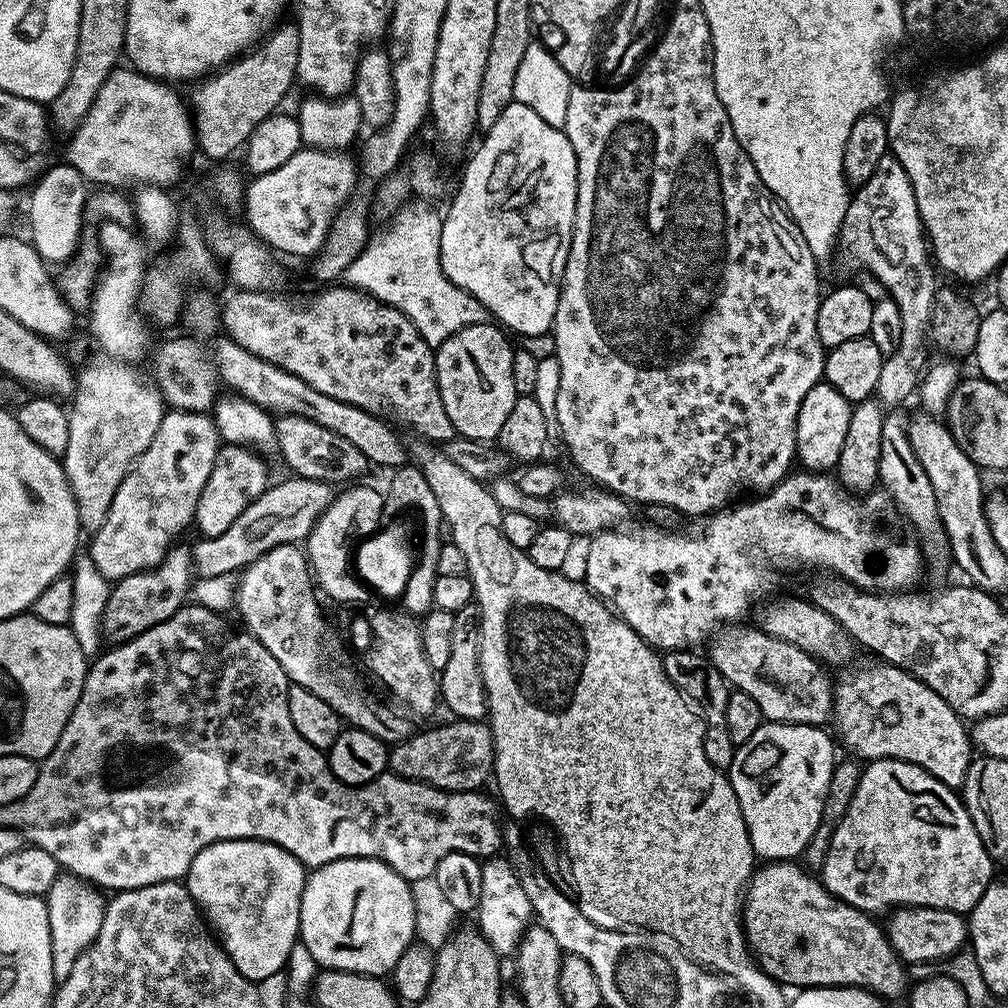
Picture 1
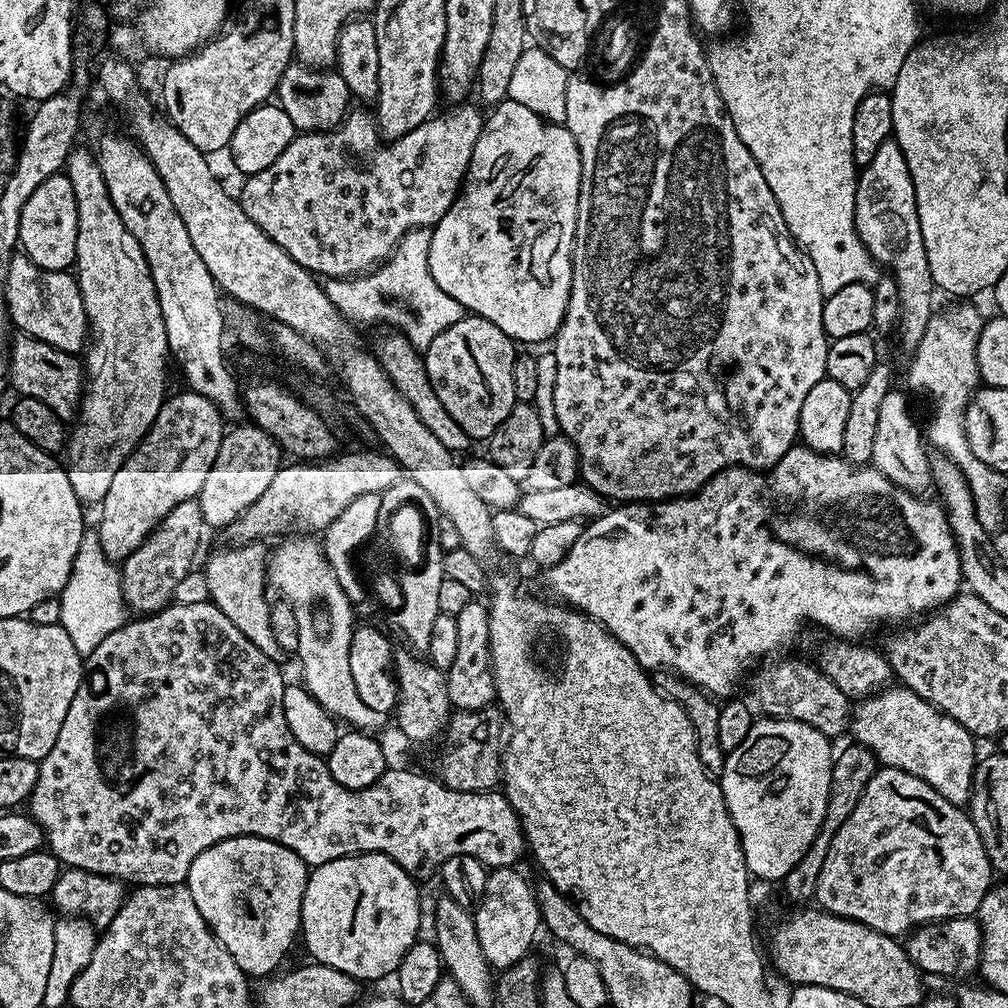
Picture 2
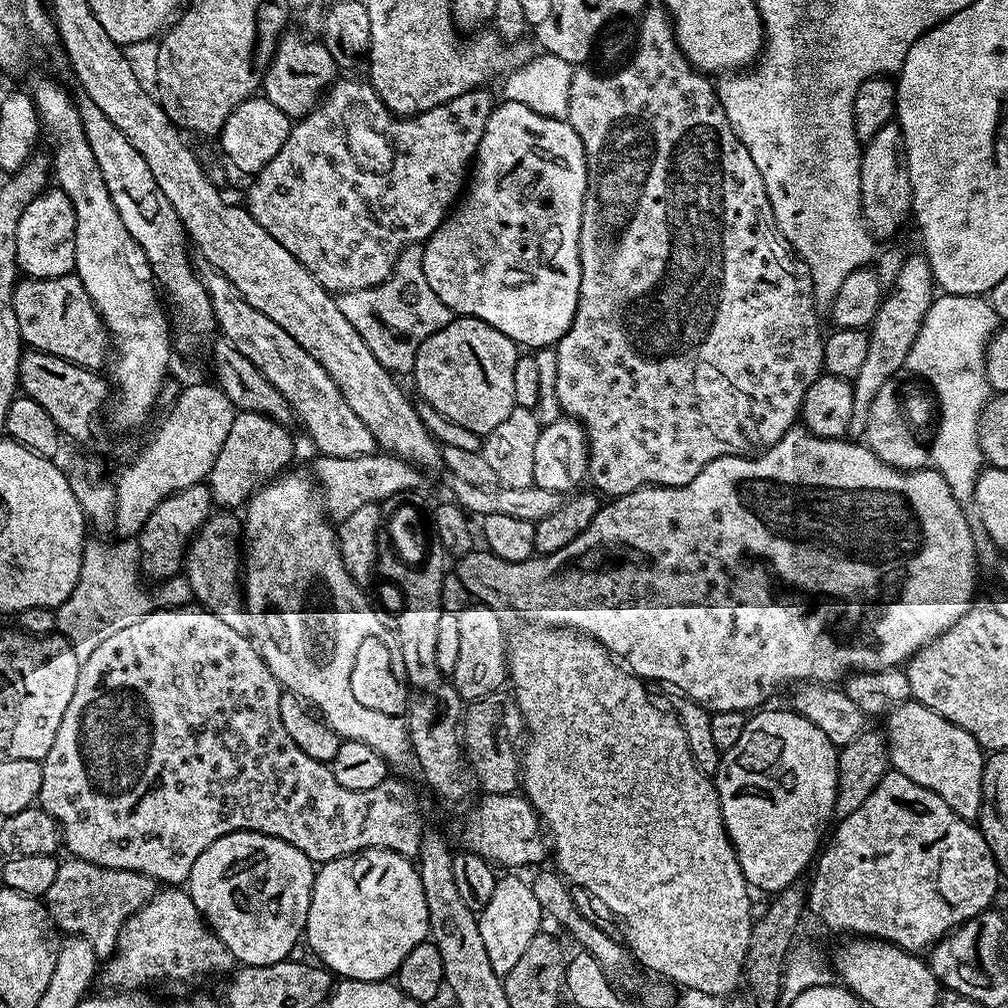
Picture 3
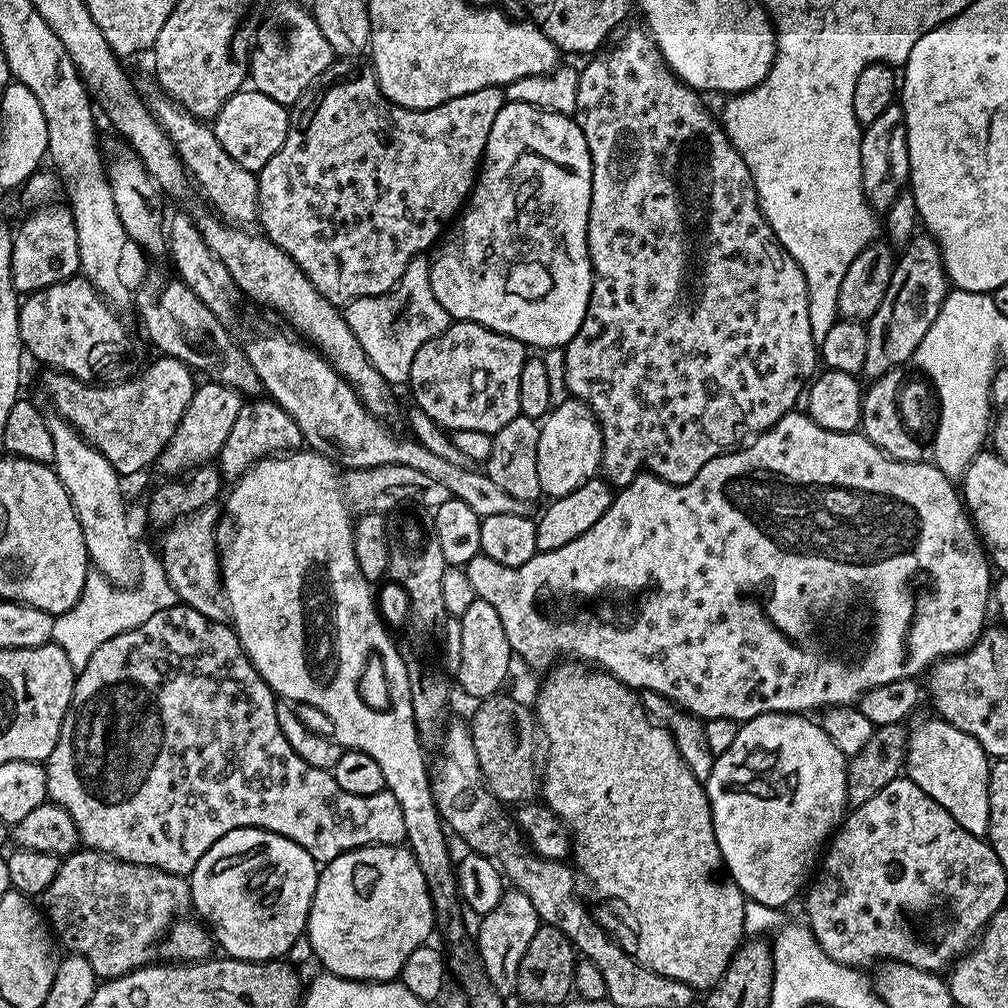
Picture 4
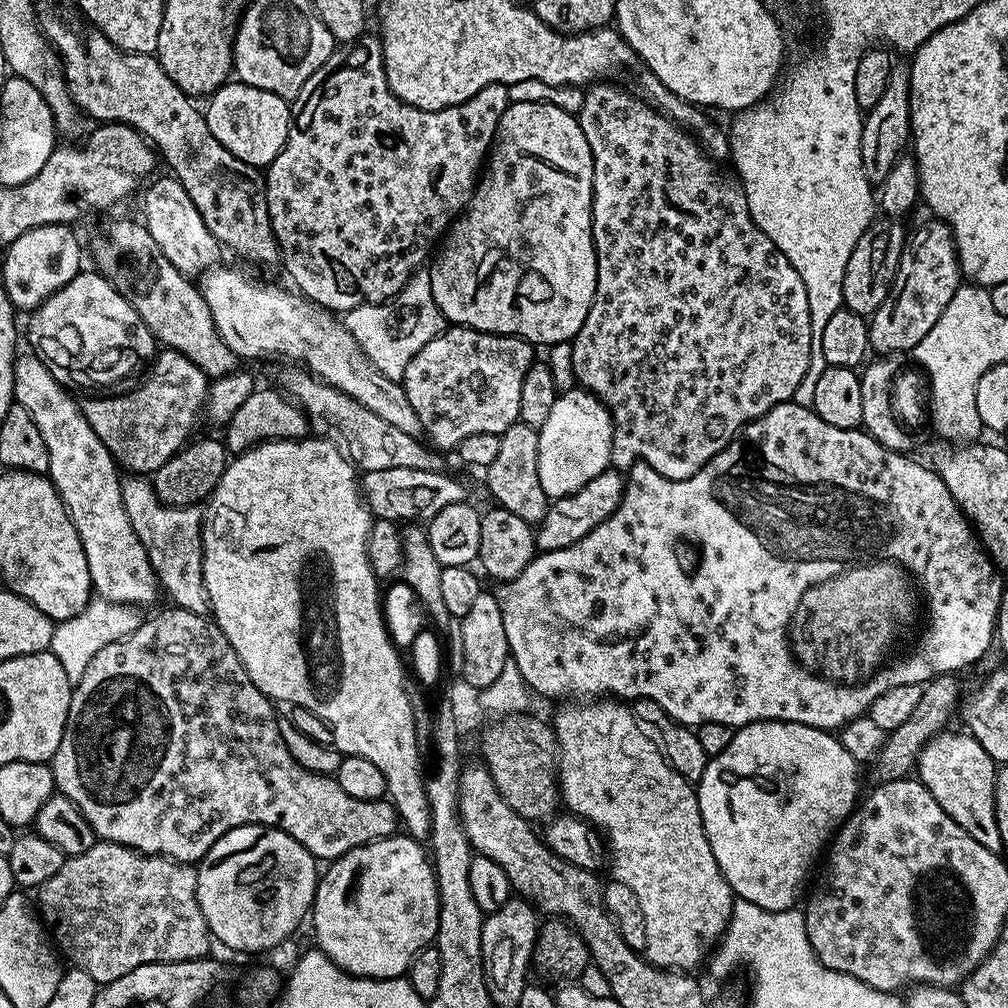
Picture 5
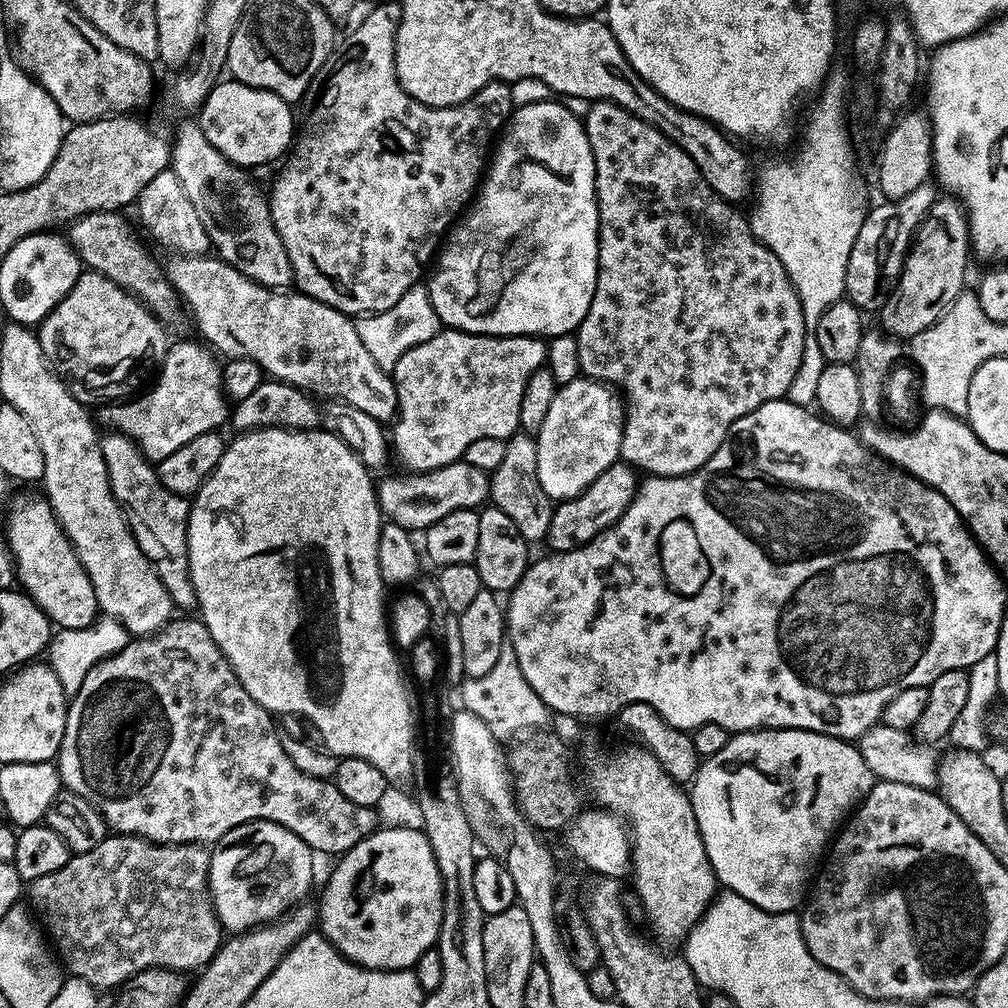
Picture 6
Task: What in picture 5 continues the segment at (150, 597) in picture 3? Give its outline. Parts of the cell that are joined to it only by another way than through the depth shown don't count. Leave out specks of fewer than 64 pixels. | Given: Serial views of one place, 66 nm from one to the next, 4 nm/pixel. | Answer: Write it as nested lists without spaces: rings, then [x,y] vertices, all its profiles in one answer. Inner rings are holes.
[[[93,598],[80,613],[69,620],[59,621],[52,629],[52,651],[62,662],[62,670],[66,670],[66,678],[73,682],[82,678],[86,666],[90,666],[90,658],[102,650],[110,642],[118,642],[129,636],[142,623],[141,609],[130,604],[115,604],[109,600]]]

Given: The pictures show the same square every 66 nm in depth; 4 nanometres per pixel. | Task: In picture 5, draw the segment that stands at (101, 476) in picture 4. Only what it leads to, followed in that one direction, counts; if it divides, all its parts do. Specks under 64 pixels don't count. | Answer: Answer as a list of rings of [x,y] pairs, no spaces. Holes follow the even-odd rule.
[[[27,355],[16,357],[12,395],[15,403],[30,410],[34,426],[42,430],[46,454],[50,454],[46,475],[58,490],[68,516],[74,522],[74,530],[78,530],[82,550],[86,550],[86,566],[90,566],[95,595],[115,604],[145,606],[154,603],[156,592],[158,596],[156,571],[148,561],[138,534],[134,534],[134,526],[130,526],[130,518],[122,502],[122,474],[115,458],[110,450],[106,450],[102,438],[94,434],[80,404],[72,401],[68,393],[71,391],[56,379],[51,367],[39,356]]]

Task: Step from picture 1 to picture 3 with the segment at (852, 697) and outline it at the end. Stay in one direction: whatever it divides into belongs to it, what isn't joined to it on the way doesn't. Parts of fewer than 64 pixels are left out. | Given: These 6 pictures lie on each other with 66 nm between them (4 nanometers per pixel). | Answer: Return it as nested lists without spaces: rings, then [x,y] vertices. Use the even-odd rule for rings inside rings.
[[[909,699],[887,713],[888,759],[895,771],[906,774],[910,782],[918,782],[918,786],[926,786],[954,814],[958,814],[969,822],[980,815],[982,802],[983,768],[986,759],[980,744],[966,730],[954,726],[942,714],[930,710],[925,704]]]

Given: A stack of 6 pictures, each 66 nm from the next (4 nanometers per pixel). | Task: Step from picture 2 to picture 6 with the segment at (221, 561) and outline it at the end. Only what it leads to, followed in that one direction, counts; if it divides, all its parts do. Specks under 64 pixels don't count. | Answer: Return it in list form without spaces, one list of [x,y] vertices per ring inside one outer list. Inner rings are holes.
[[[113,431],[107,435],[100,441],[102,454],[106,458],[106,470],[116,501],[132,519],[132,535],[136,537],[142,554],[146,554],[155,568],[162,586],[166,586],[173,605],[177,609],[195,609],[196,595],[188,569],[189,501],[162,486],[155,467],[145,460],[142,450],[129,436]]]

